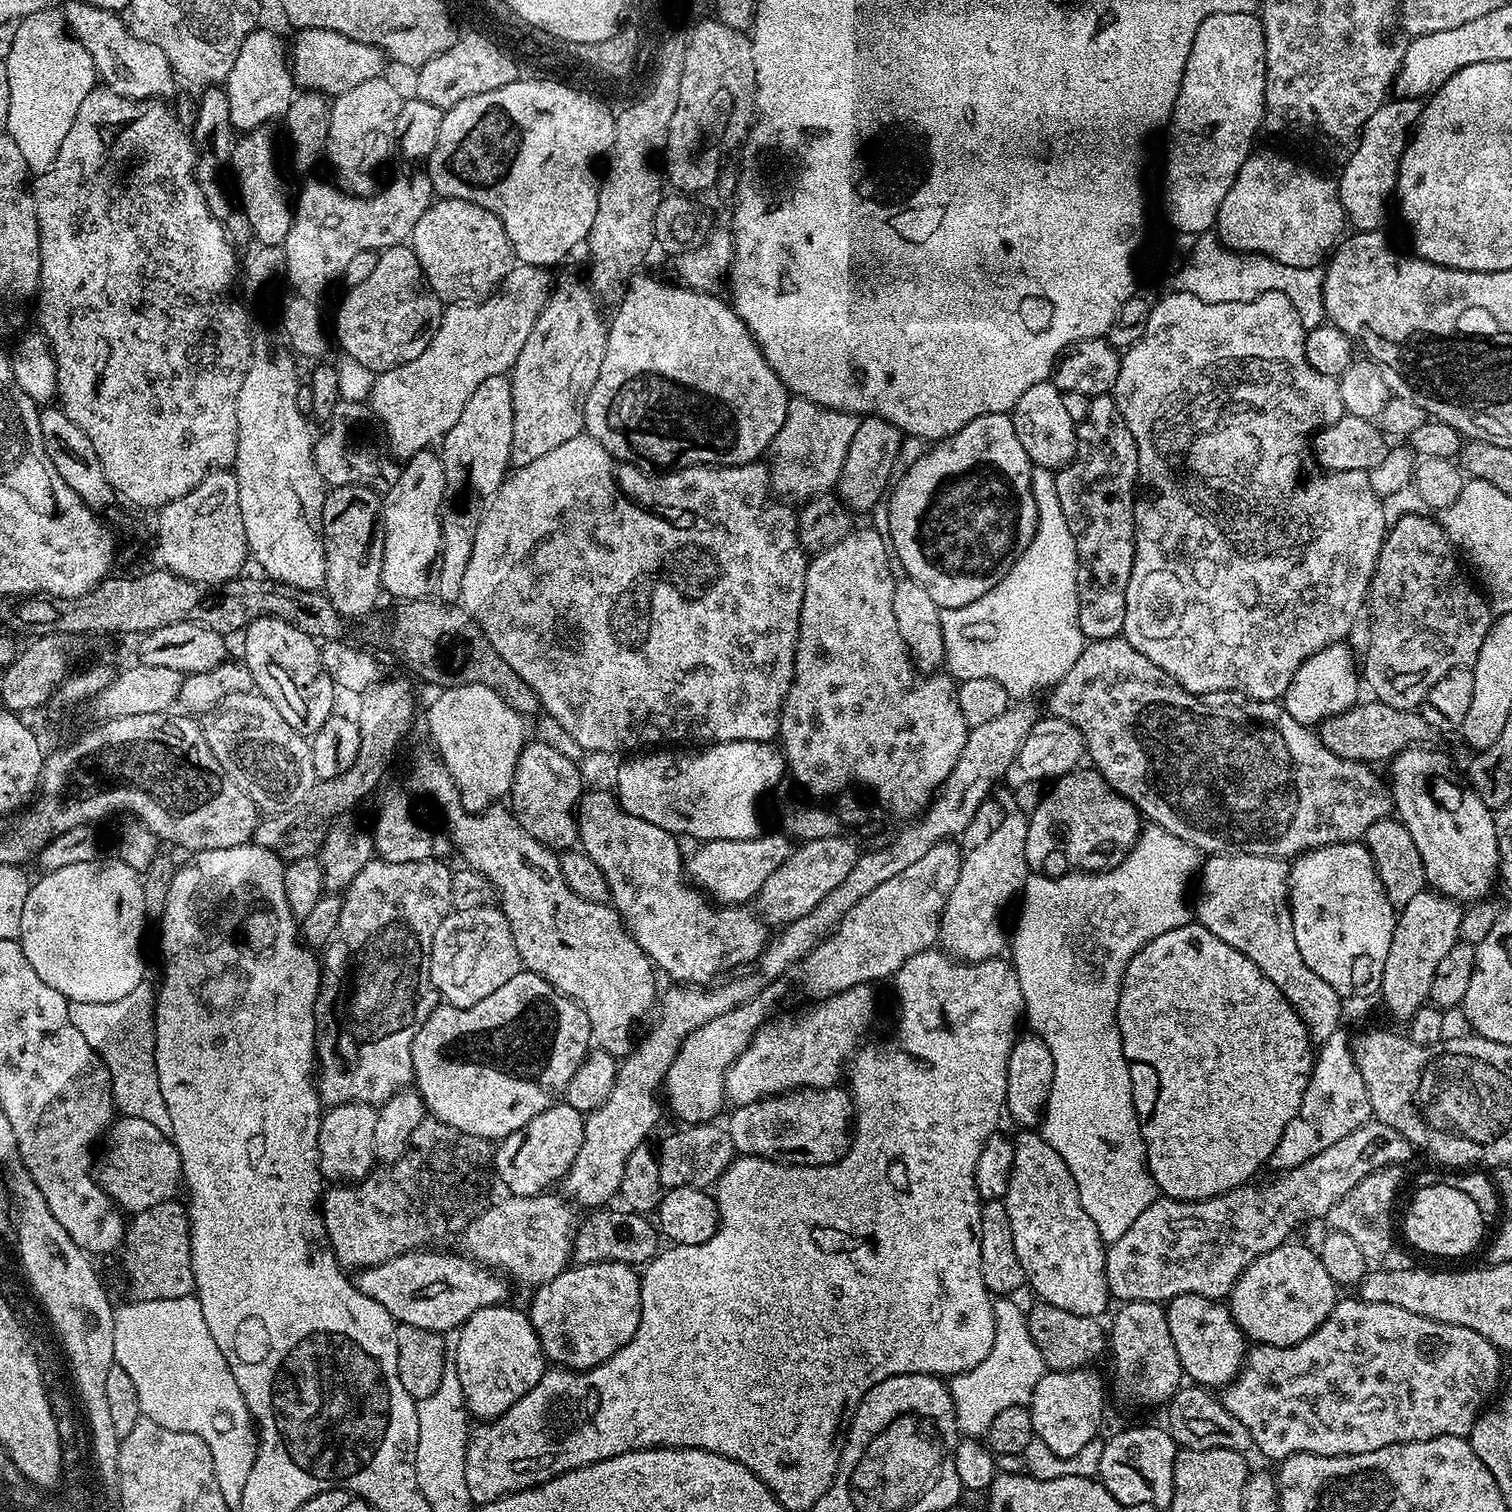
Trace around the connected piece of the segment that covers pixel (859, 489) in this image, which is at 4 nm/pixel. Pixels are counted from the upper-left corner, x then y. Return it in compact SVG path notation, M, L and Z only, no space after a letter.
M868 414L859 421L853 441L850 442L848 453L845 455L838 483L838 494L853 513L870 511L879 502L880 495L883 492L885 495L893 479L892 467L900 456L900 443L903 440L906 440L905 433L900 431L897 424L892 424L883 416Z

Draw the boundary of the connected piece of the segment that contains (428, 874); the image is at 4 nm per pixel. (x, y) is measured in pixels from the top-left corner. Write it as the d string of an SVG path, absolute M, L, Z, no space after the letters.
M373 858L353 878L343 893L342 899L346 905L346 920L354 920L354 936L360 930L370 932L374 926L380 926L392 918L398 918L406 912L406 908L430 908L430 914L436 914L436 908L440 906L440 917L445 920L448 913L454 908L454 872L446 865L439 864L439 859L419 860L418 862L386 862L379 858Z

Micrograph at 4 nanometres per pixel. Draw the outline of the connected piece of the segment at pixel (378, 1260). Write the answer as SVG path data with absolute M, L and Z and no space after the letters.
M340 1182L322 1196L322 1215L326 1239L340 1267L345 1270L359 1270L393 1260L396 1256L396 1240L391 1240L392 1231L388 1227L388 1216L376 1212L368 1188L360 1188L356 1182Z

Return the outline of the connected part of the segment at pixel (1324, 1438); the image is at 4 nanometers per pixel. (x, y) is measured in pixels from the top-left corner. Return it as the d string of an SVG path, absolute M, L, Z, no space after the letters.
M1353 1298L1353 1300L1337 1299L1336 1307L1331 1314L1323 1320L1320 1327L1314 1330L1302 1342L1291 1344L1285 1348L1279 1348L1274 1344L1256 1344L1247 1353L1246 1363L1241 1367L1238 1382L1223 1389L1222 1402L1246 1430L1250 1430L1255 1451L1269 1456L1273 1462L1287 1460L1294 1457L1295 1452L1313 1452L1323 1458L1335 1458L1337 1456L1353 1456L1363 1452L1373 1452L1379 1448L1385 1448L1388 1444L1406 1444L1414 1440L1432 1440L1435 1436L1463 1436L1471 1437L1472 1428L1485 1411L1488 1399L1495 1397L1496 1383L1500 1380L1500 1356L1495 1344L1486 1339L1482 1334L1474 1330L1464 1328L1461 1324L1443 1324L1441 1320L1426 1322L1425 1316L1414 1318L1414 1313L1406 1314L1406 1309L1398 1310L1396 1304L1396 1318L1394 1310L1390 1312L1390 1304L1379 1304Z

